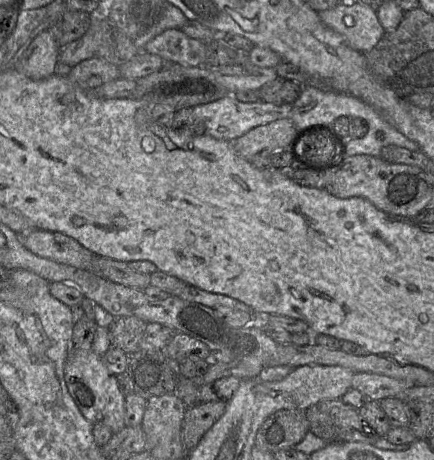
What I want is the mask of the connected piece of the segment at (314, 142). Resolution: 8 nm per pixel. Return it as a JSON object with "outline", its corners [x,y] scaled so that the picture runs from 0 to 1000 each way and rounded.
{"outline":[[[717,285],[682,313],[680,333],[719,361],[756,357],[776,346],[786,317],[760,287]]]}

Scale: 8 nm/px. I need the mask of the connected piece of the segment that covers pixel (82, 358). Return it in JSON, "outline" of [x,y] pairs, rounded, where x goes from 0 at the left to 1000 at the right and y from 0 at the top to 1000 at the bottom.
{"outline":[[[168,757],[147,800],[147,822],[159,857],[189,902],[210,920],[237,920],[263,941],[288,922],[288,859],[274,846],[267,815],[256,811],[212,759]]]}

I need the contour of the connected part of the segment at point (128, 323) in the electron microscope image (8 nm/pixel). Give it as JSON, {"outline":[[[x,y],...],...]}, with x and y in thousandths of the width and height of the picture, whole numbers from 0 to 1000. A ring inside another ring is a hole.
{"outline":[[[313,687],[265,691],[251,709],[256,750],[281,759],[293,772],[323,759],[339,702]]]}

